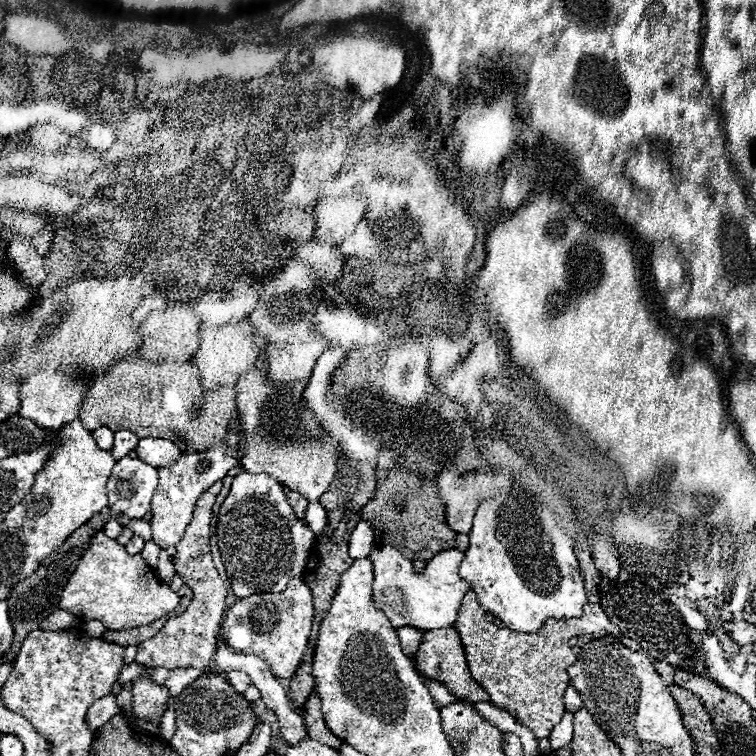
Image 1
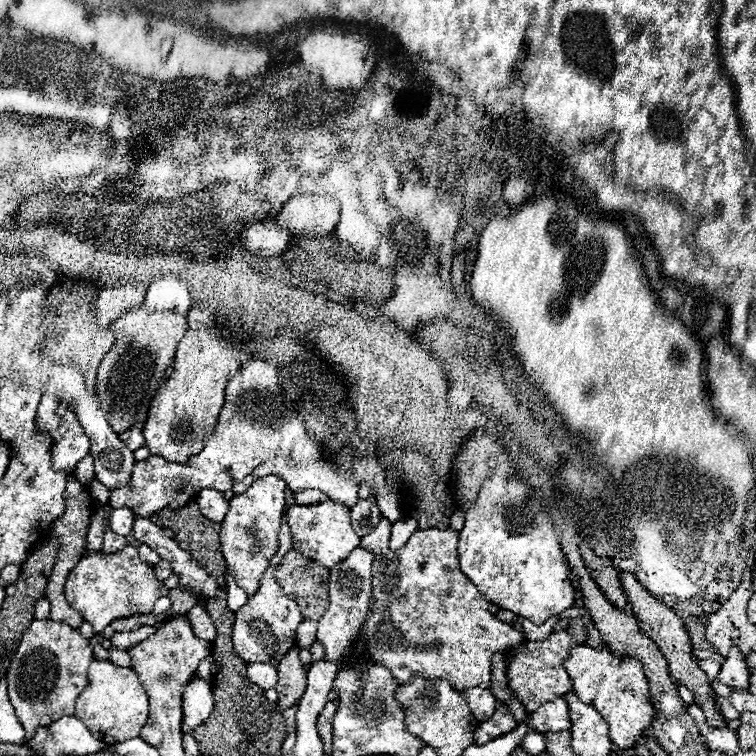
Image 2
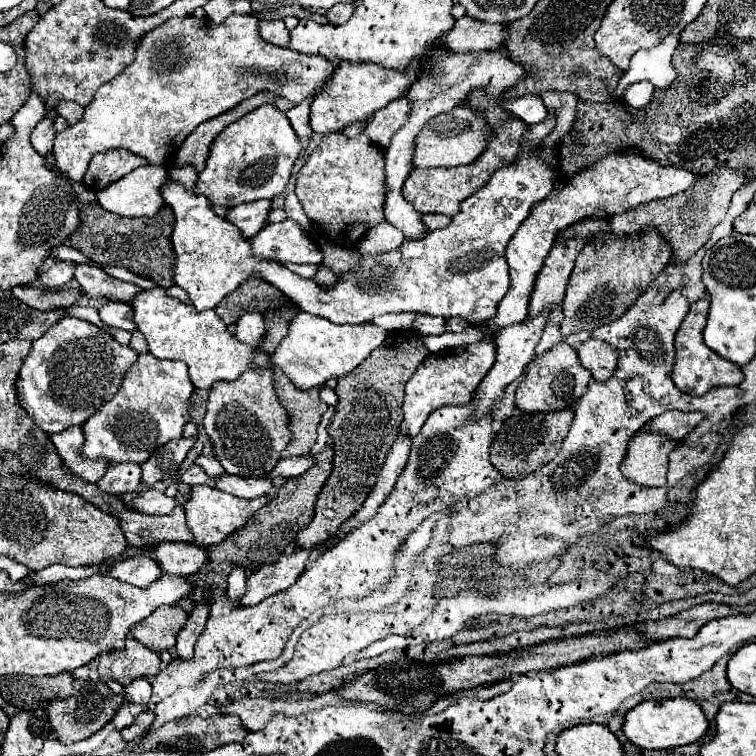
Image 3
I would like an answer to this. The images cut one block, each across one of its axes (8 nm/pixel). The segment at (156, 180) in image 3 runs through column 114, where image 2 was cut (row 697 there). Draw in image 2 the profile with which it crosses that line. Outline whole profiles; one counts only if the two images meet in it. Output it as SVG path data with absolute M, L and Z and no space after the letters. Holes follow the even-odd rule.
M194 674L182 692L182 708L184 708L182 710L184 714L182 732L192 732L200 724L204 724L214 708L214 696L212 696L210 682Z

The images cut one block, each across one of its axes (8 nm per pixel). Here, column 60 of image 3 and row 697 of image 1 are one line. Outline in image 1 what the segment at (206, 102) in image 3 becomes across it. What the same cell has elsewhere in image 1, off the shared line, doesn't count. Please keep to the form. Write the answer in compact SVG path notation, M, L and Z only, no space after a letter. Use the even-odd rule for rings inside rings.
M140 676L132 686L132 712L134 716L156 724L162 720L170 698L166 686L156 684L148 676Z

